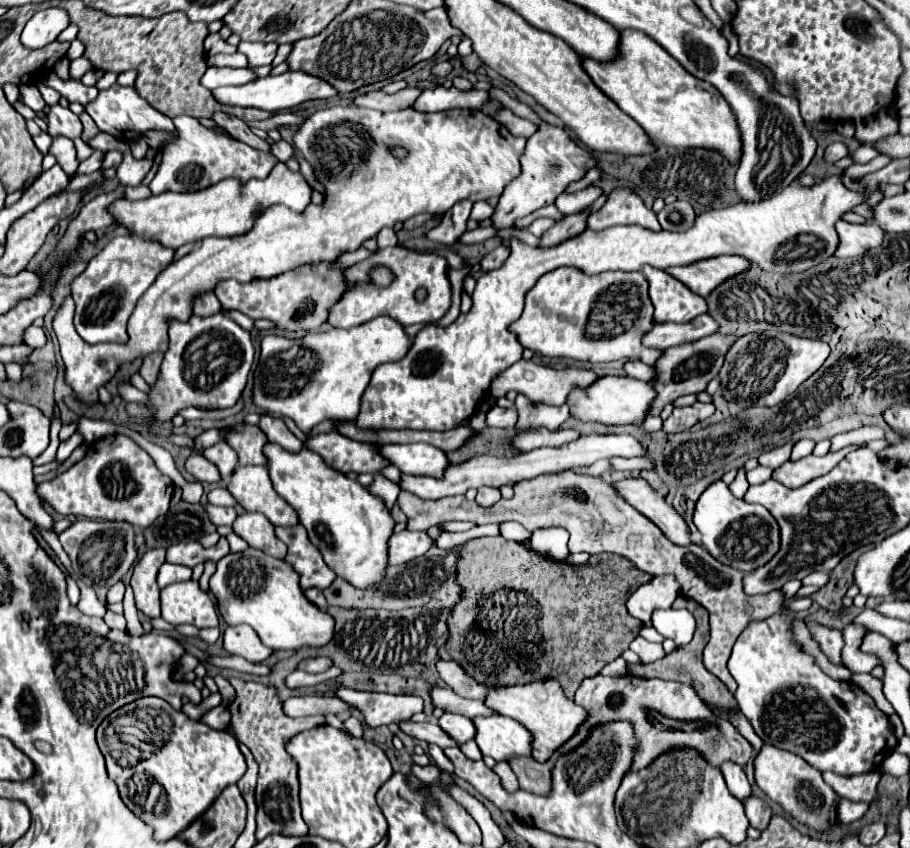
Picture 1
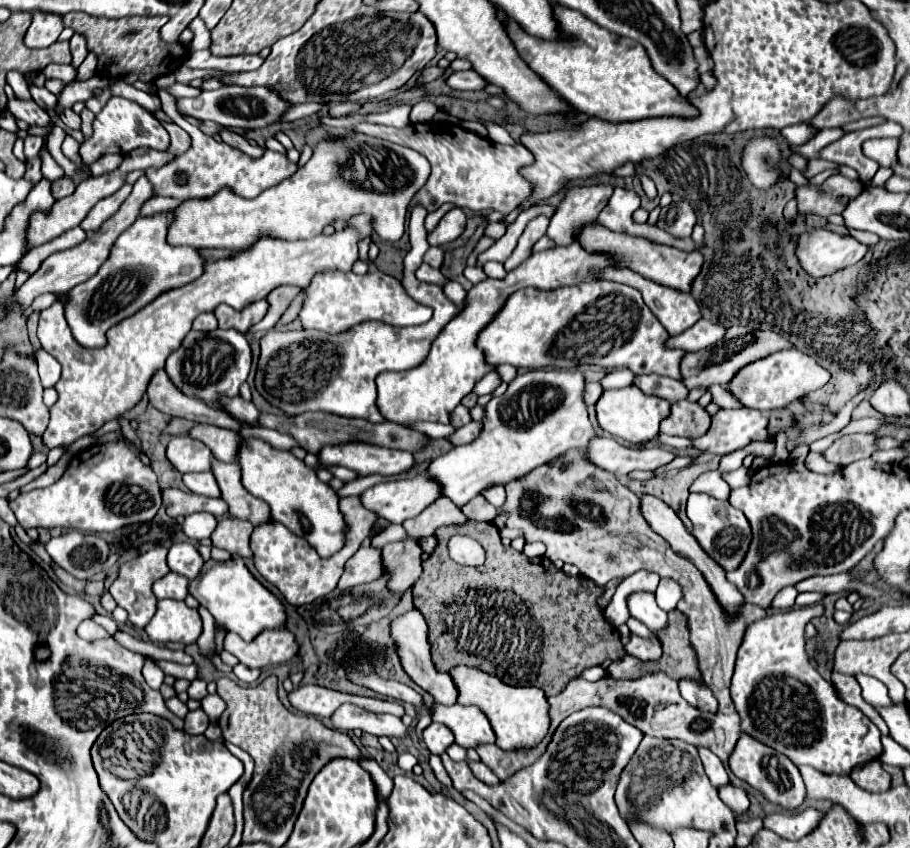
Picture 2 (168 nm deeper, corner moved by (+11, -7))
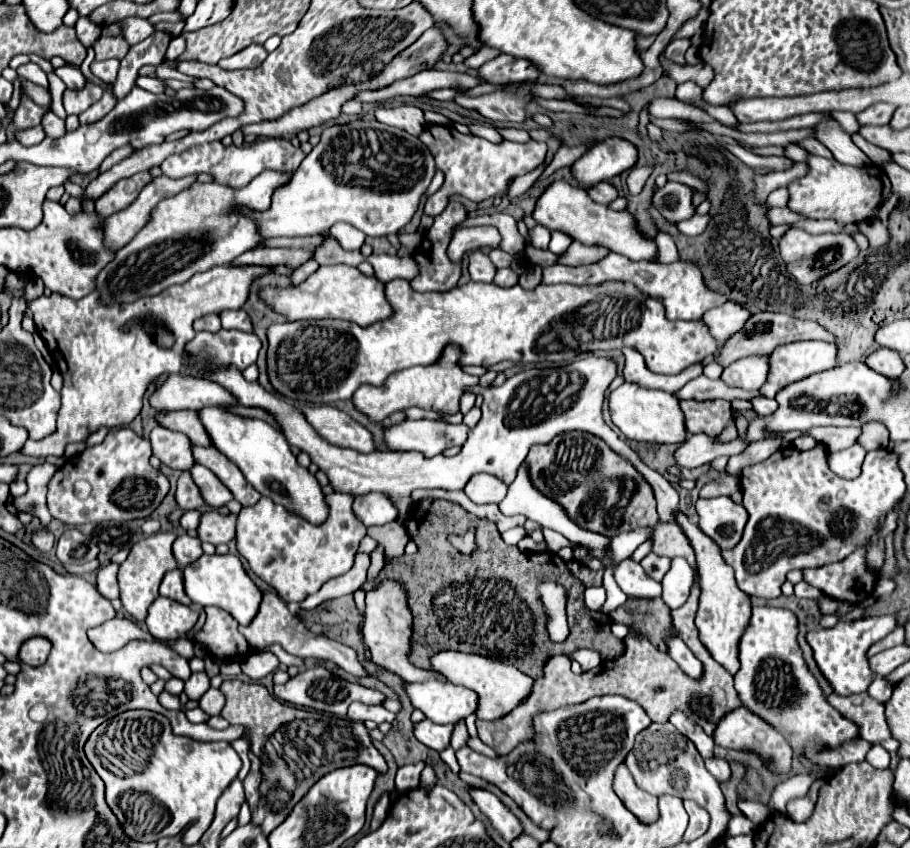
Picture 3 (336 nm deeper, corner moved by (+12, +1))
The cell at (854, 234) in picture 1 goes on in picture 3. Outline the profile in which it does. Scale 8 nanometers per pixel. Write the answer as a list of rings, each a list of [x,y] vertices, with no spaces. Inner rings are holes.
[[[786,230],[780,238],[780,256],[788,268],[788,272],[800,284],[814,284],[824,276],[840,270],[858,254],[856,242],[846,234],[808,234],[804,230]]]

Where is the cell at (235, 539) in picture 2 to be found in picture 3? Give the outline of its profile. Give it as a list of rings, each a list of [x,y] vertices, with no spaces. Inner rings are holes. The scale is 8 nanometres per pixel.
[[[204,512],[200,518],[198,526],[198,538],[202,542],[210,542],[214,546],[226,544],[234,538],[236,534],[236,516],[234,514],[224,514],[224,512]]]

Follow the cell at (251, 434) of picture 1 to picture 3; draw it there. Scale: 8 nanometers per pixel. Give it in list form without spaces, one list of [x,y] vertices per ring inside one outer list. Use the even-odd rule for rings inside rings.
[[[178,410],[178,412],[160,412],[156,414],[156,422],[168,430],[184,432],[192,444],[196,446],[210,446],[210,438],[202,432],[202,424],[198,422],[198,414],[192,410]]]

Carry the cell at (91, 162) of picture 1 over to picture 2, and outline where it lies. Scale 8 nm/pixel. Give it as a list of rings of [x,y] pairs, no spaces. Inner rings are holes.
[[[63,176],[63,178],[57,178],[53,184],[51,184],[51,192],[53,192],[53,198],[59,200],[59,198],[65,198],[69,194],[73,194],[75,190],[75,180],[69,178],[69,176]]]

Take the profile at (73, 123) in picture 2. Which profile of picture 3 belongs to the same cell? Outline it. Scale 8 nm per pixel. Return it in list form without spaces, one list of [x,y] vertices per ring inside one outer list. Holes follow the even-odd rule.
[[[86,80],[86,86],[80,90],[66,90],[64,92],[64,108],[66,114],[82,114],[90,108],[98,98],[102,98],[104,88],[94,80]]]

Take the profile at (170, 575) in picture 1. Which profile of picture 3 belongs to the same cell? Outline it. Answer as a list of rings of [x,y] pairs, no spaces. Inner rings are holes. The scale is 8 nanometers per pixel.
[[[170,570],[166,572],[162,584],[160,584],[160,596],[166,596],[170,600],[176,600],[180,604],[192,606],[192,600],[186,596],[184,592],[184,584],[182,584],[182,572],[180,570]]]

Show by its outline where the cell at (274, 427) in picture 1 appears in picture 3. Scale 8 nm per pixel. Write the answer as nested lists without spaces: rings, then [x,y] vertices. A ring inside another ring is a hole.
[[[170,374],[160,386],[156,386],[154,394],[150,396],[150,406],[156,412],[184,408],[200,410],[204,406],[216,404],[234,404],[234,398],[230,398],[222,386],[214,386],[202,378],[188,378],[184,374]]]

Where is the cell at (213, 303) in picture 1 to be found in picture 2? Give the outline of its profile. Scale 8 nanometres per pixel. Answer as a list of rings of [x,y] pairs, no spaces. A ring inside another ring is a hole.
[[[203,312],[203,314],[199,314],[199,316],[193,320],[193,328],[195,328],[195,330],[203,330],[203,332],[215,330],[215,328],[217,328],[217,318],[215,318],[215,314],[213,314],[213,312]]]

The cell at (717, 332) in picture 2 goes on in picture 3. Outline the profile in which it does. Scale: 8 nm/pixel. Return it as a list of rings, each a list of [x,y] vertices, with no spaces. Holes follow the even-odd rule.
[[[726,302],[720,308],[708,310],[704,314],[704,322],[710,326],[710,332],[714,334],[718,344],[722,344],[736,332],[740,332],[750,316],[752,312],[746,306],[740,306],[736,302]]]

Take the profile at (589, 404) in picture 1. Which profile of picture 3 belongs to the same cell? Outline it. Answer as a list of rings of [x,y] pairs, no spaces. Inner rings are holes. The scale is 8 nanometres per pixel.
[[[626,382],[618,390],[610,392],[610,414],[612,422],[624,432],[630,440],[642,440],[642,442],[664,442],[664,444],[680,444],[686,440],[686,426],[684,426],[684,414],[680,410],[680,402],[676,396],[664,392],[664,390],[648,390],[638,384]]]

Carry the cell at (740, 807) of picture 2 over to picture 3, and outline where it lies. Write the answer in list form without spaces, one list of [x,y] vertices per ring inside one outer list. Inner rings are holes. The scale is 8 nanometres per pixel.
[[[712,756],[712,758],[706,758],[706,768],[708,772],[716,778],[716,780],[728,780],[730,778],[730,766],[724,758],[718,758],[718,756]]]

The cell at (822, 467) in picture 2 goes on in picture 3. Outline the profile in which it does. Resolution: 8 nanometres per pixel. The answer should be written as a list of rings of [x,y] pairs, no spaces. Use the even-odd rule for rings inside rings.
[[[854,444],[846,450],[830,452],[828,454],[828,466],[834,474],[838,474],[842,478],[856,478],[856,476],[860,476],[860,468],[862,468],[866,454],[868,452],[862,444]]]

